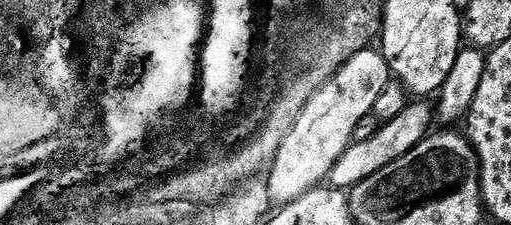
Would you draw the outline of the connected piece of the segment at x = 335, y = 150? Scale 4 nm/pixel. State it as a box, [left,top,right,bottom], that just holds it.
[267,50,391,206]

